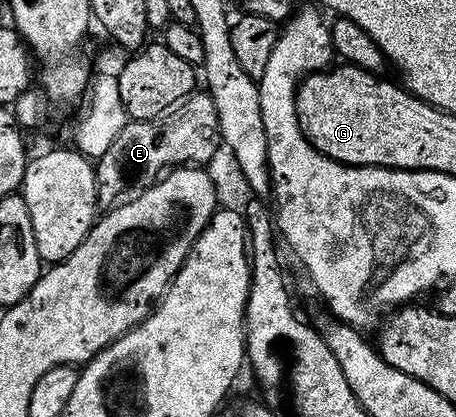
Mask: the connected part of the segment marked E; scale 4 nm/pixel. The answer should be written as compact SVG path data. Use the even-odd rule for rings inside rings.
M204 89L197 90L175 109L156 119L133 119L124 126L122 133L118 133L118 137L114 137L114 141L110 141L110 149L95 160L96 206L100 209L121 207L169 169L208 165L204 163L210 162L221 147L214 101Z

